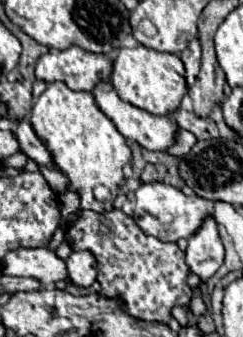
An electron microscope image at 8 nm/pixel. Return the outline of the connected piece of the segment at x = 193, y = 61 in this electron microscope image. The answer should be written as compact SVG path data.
M197 37L189 41L189 47L181 53L181 61L187 71L187 85L191 87L195 81L195 75L199 73L199 63L201 63L201 43Z

